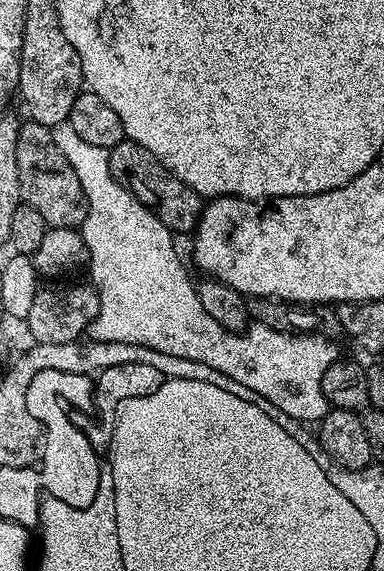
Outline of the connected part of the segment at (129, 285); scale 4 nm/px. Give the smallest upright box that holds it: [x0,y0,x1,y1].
[52,123,330,423]

